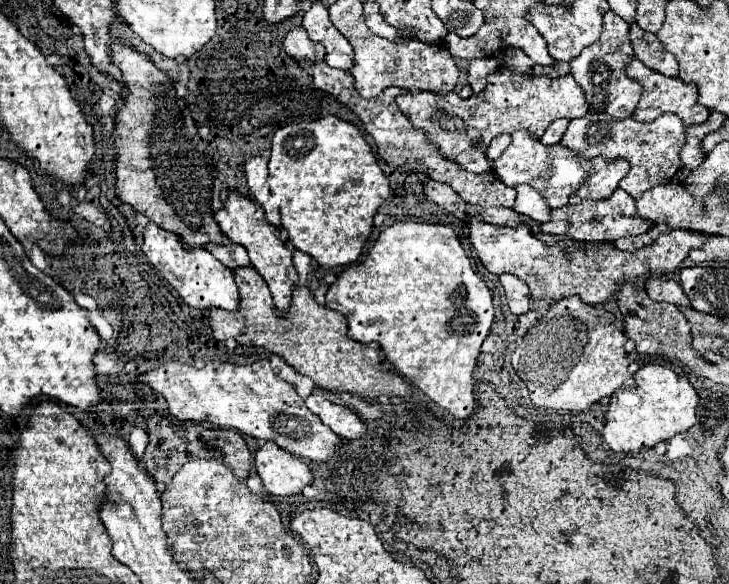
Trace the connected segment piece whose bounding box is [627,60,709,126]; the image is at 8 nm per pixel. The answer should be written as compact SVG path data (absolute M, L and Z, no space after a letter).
M633 60L627 66L627 76L637 80L643 86L643 96L639 100L639 106L637 106L635 114L633 114L635 120L639 120L639 122L653 122L657 116L673 112L673 114L677 114L683 120L685 126L691 126L691 124L703 124L709 118L709 110L697 102L699 92L697 92L695 84L685 84L679 78L667 78L663 74L657 74L655 70L647 68L639 60Z

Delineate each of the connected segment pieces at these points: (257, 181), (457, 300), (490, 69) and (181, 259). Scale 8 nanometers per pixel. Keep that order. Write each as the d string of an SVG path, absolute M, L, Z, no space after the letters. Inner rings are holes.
M253 156L253 158L243 162L243 170L245 170L245 180L247 180L249 194L257 202L261 202L267 222L273 224L275 228L281 228L279 208L273 204L271 188L267 184L267 180L269 180L268 162L269 159L265 158L265 156Z
M395 222L393 226L385 228L377 242L373 244L373 248L369 250L369 254L365 256L365 260L361 264L353 264L347 270L343 270L339 274L339 278L335 280L335 284L329 286L329 292L325 296L327 308L345 314L345 318L349 320L349 336L357 342L377 342L385 354L385 358L397 368L397 372L411 384L415 384L417 388L421 388L433 402L437 402L441 408L449 410L455 418L467 418L473 408L475 408L475 398L473 398L473 370L477 364L477 356L479 356L479 348L481 342L485 340L491 324L493 324L493 298L491 292L487 288L487 284L473 272L471 268L471 260L467 258L457 234L453 232L451 226L443 226L443 224L427 224L427 222Z
M489 58L489 60L473 60L469 64L469 86L471 86L471 92L479 94L485 90L487 86L487 76L493 74L495 70L499 68L499 62L495 58Z
M151 222L145 228L143 254L163 274L163 278L179 292L179 296L185 300L187 306L199 308L199 310L223 308L223 310L237 312L241 298L239 298L237 284L233 280L233 272L229 272L229 268L217 262L207 250L201 250L201 248L185 250L183 244L177 240L177 236L173 236L171 232L165 232L163 228L157 228Z

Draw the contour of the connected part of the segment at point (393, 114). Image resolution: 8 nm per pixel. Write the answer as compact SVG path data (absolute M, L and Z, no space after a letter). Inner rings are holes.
M317 62L313 64L313 82L319 90L329 92L331 96L335 96L341 104L349 106L365 124L365 130L373 136L375 146L377 146L377 154L385 160L385 164L389 164L391 168L401 168L401 170L409 170L413 174L419 176L419 180L435 180L435 182L443 182L449 184L465 202L469 204L477 204L477 206L505 206L505 208L513 208L515 202L515 190L505 186L501 180L497 180L495 174L485 174L485 176L477 176L471 174L467 170L463 170L459 164L447 160L437 148L435 144L425 136L425 132L421 132L419 128L415 128L409 118L397 108L395 98L399 94L403 94L403 90L399 92L397 88L387 88L381 96L365 100L357 94L355 88L343 88L343 72L337 68L329 68L325 62Z

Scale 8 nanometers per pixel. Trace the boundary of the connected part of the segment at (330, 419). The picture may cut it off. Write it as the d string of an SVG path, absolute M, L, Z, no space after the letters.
M311 394L305 400L305 404L321 418L323 424L331 426L331 430L335 434L339 434L347 440L357 440L357 438L363 438L367 434L365 422L345 406L337 406L337 404L329 402L317 394Z

